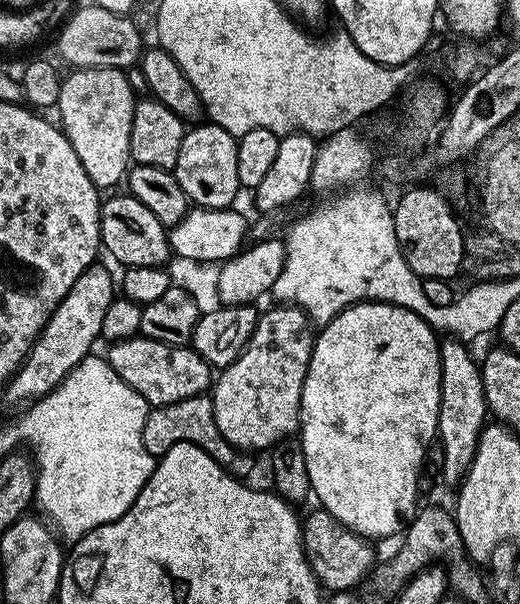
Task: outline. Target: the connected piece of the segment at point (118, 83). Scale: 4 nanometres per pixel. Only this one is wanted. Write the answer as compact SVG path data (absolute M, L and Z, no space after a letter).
M79 68L71 71L62 82L60 98L56 105L57 123L76 150L76 158L80 158L80 164L84 170L88 170L88 178L99 190L114 188L118 183L123 183L128 169L131 167L130 143L132 142L132 116L136 95L134 88L125 71L121 68Z

